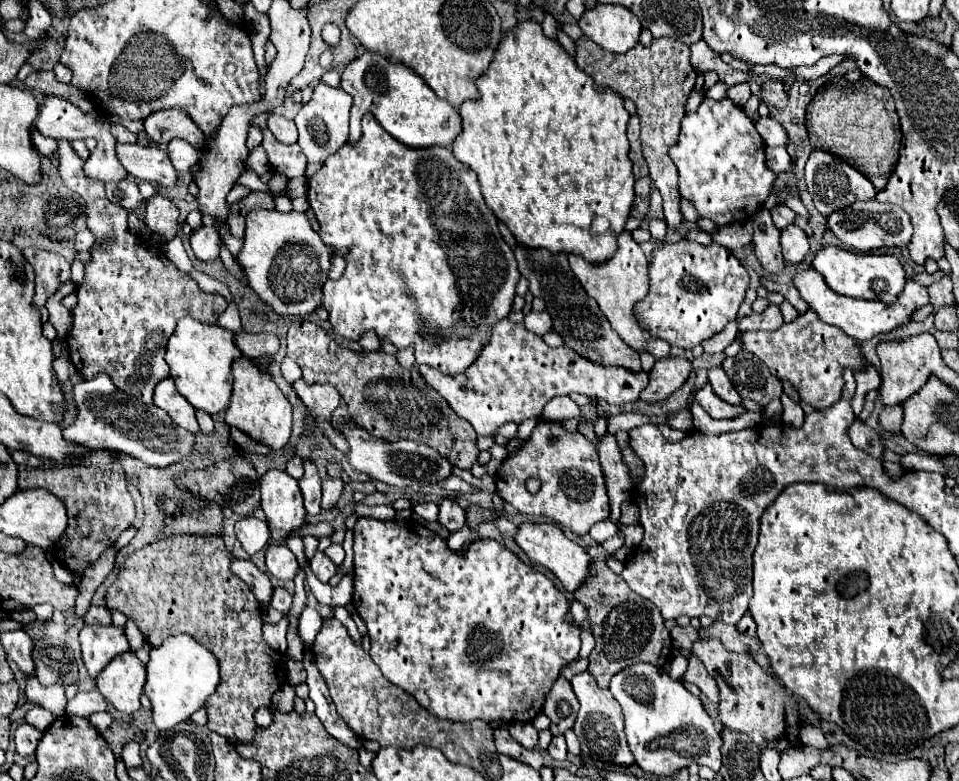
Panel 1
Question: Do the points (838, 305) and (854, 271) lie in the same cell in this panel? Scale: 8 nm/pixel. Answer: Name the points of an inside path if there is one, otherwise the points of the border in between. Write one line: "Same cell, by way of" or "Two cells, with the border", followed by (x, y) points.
Two cells, with the border (813, 267), (823, 275), (827, 286), (833, 292), (848, 296), (849, 298), (883, 302), (883, 304)

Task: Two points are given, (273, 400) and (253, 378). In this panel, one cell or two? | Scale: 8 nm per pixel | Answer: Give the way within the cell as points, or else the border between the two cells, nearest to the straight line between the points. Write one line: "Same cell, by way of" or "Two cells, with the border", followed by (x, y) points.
Same cell, by way of (262, 389)

